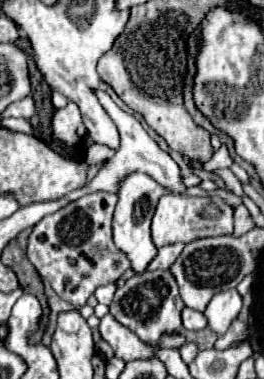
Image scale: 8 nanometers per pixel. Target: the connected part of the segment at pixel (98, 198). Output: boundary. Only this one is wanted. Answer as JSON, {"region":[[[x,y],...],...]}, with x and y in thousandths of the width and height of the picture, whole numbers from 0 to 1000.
{"region":[[[420,507],[322,512],[314,522],[277,528],[231,554],[148,580],[110,617],[110,691],[239,792],[292,813],[307,813],[375,755],[443,744],[458,723],[496,702],[481,670],[466,670],[428,644],[420,575],[436,538],[443,517]]]}

